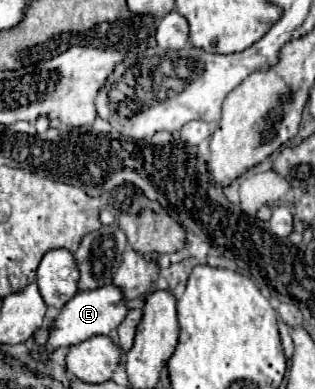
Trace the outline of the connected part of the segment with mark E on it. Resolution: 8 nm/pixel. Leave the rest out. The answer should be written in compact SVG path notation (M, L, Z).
M106 285L106 287L94 289L94 291L80 291L80 293L76 293L76 297L72 297L60 309L60 313L50 323L46 351L52 353L58 347L70 347L70 345L76 345L80 341L86 341L94 335L108 335L110 329L116 329L122 323L126 311L128 309L126 309L126 301L122 297L122 291L114 285Z

